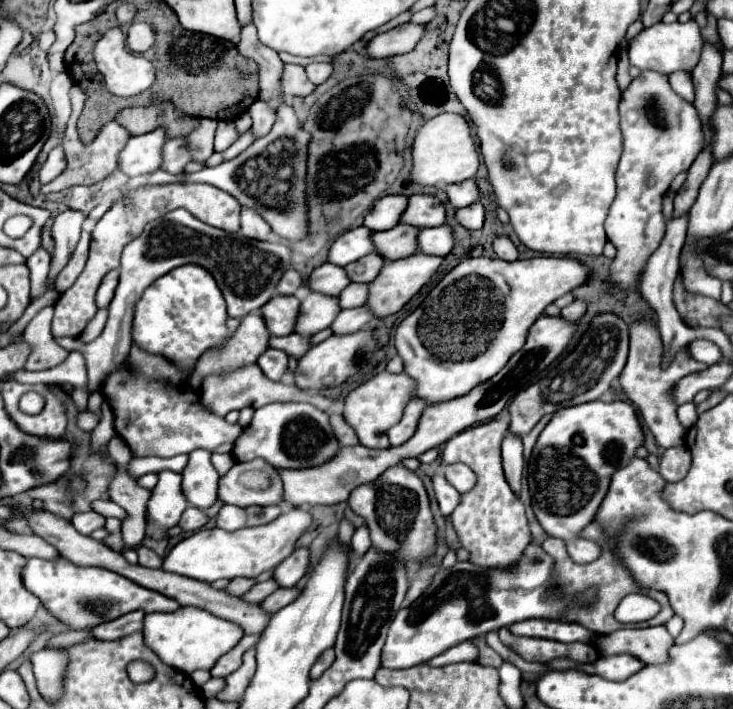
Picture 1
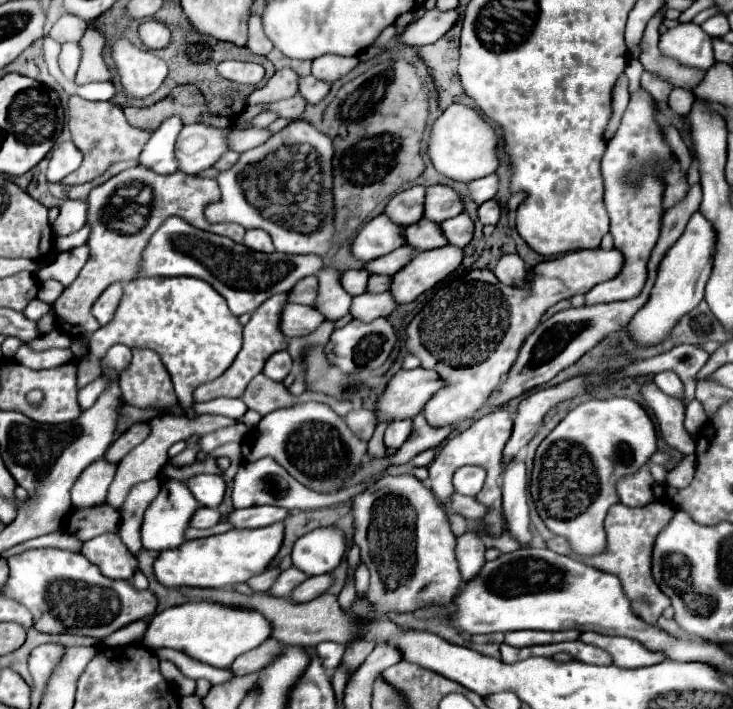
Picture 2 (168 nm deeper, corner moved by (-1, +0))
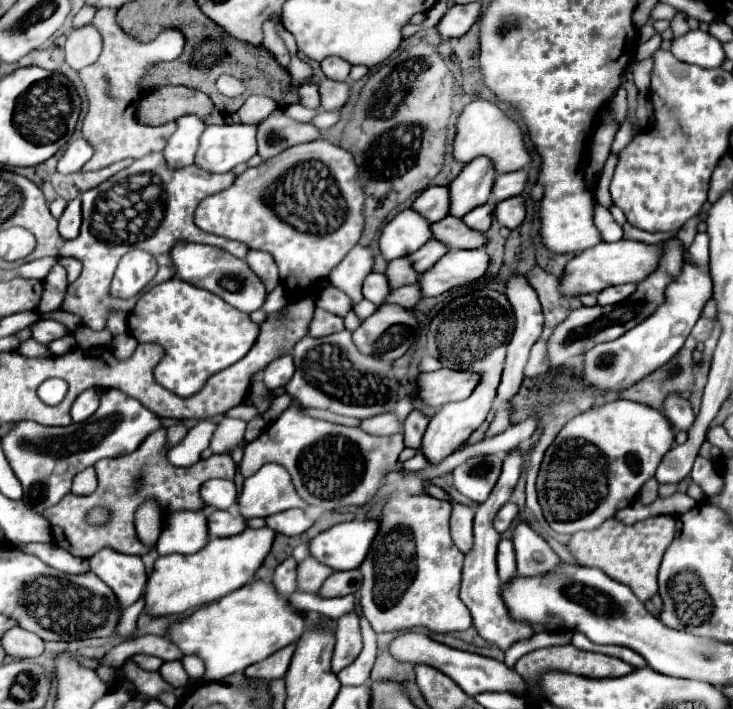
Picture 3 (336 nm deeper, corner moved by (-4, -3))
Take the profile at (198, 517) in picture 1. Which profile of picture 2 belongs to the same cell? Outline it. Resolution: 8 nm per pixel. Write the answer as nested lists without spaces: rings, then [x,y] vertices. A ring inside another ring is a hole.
[[[198,507],[190,519],[190,527],[198,527],[198,529],[208,529],[212,525],[216,525],[220,521],[220,513],[218,509],[210,509],[210,507]]]

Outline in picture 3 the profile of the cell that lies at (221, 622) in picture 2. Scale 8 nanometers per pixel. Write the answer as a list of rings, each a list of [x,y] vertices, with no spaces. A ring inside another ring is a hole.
[[[253,580],[221,600],[201,606],[189,618],[173,624],[169,638],[183,650],[183,654],[199,656],[209,670],[209,680],[219,682],[229,674],[243,672],[247,666],[261,662],[273,652],[297,642],[303,632],[303,614],[293,608],[289,600],[277,594],[273,582]]]

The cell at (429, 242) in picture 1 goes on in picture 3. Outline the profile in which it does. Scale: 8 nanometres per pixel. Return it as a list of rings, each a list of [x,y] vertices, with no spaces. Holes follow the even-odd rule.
[[[487,202],[483,206],[477,206],[475,210],[467,212],[467,216],[463,218],[463,222],[467,226],[471,226],[473,230],[479,230],[479,232],[487,232],[491,222],[493,222],[493,210],[495,210],[495,202]]]

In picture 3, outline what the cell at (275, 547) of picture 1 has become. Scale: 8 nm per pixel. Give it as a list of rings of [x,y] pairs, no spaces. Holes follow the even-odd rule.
[[[247,528],[243,534],[237,536],[213,538],[203,550],[189,556],[181,554],[159,556],[147,580],[143,612],[149,616],[183,614],[185,610],[199,608],[203,604],[227,596],[227,592],[233,592],[253,580],[257,568],[271,550],[273,538],[275,532],[271,528],[261,528],[261,530]]]

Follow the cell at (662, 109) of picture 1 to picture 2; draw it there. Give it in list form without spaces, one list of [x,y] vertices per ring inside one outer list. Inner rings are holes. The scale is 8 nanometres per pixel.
[[[642,87],[636,89],[630,95],[630,103],[628,103],[626,113],[622,117],[622,123],[620,123],[616,135],[608,141],[608,149],[602,157],[602,177],[604,177],[604,189],[606,189],[604,201],[606,201],[608,215],[610,215],[610,233],[614,237],[614,247],[624,255],[624,267],[620,269],[620,275],[616,275],[614,279],[608,279],[608,281],[602,281],[600,285],[594,285],[586,293],[586,305],[634,299],[636,295],[640,295],[640,291],[648,279],[648,259],[650,259],[654,245],[660,237],[660,227],[662,227],[662,217],[664,217],[662,199],[664,199],[666,185],[660,179],[662,177],[662,163],[674,157],[674,153],[664,137],[664,129],[656,121],[656,115],[658,115],[658,109],[656,109],[654,97]]]

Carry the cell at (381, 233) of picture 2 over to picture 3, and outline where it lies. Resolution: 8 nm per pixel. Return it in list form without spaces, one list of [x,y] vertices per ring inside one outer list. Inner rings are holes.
[[[407,208],[399,212],[381,232],[379,236],[379,250],[383,258],[395,260],[413,254],[423,244],[427,244],[433,238],[431,224],[427,218],[419,216],[413,208]]]

